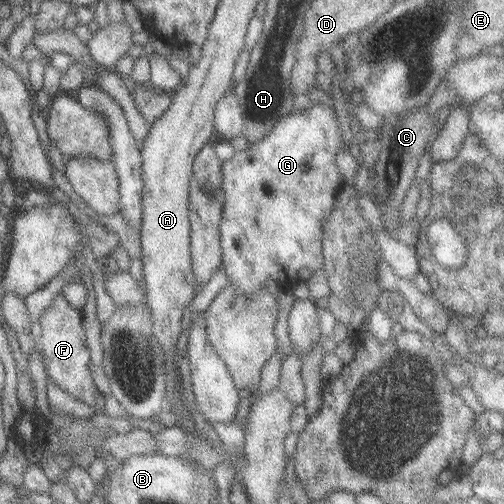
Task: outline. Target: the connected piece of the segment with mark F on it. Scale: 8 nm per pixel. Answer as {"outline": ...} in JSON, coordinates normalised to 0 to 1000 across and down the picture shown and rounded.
{"outline":[[[119,579],[109,583],[75,633],[81,653],[77,692],[89,720],[89,742],[105,762],[153,798],[181,810],[185,821],[196,823],[204,821],[206,788],[187,766],[173,732],[177,700],[169,688],[169,665],[161,649],[163,623],[157,617],[159,613],[141,611]]]}

